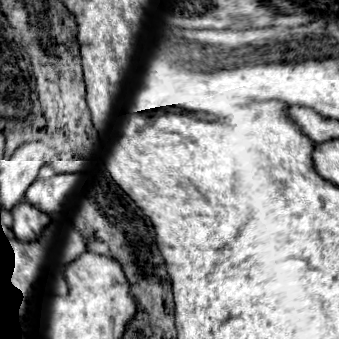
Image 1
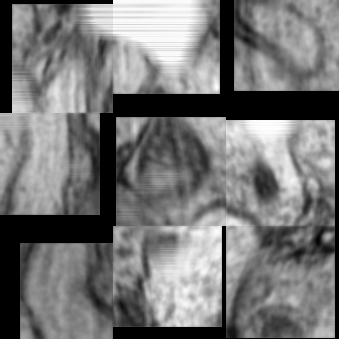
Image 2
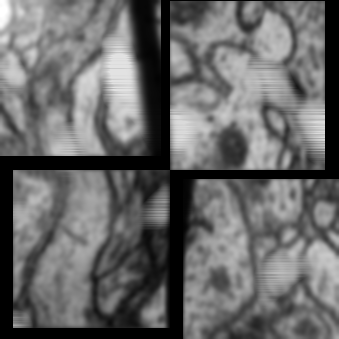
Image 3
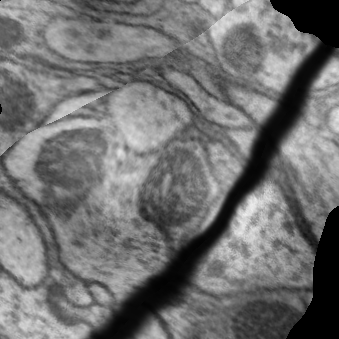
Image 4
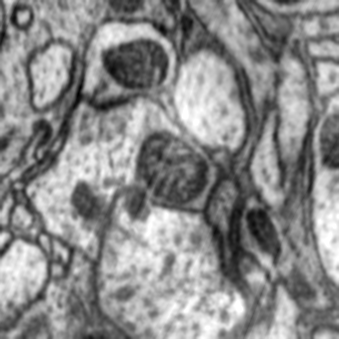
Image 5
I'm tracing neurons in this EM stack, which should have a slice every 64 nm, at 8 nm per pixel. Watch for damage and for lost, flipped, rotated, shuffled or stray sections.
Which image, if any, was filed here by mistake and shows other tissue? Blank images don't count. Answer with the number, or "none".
1

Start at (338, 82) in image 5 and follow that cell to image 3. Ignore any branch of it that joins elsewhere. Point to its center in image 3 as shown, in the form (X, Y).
(9, 64)

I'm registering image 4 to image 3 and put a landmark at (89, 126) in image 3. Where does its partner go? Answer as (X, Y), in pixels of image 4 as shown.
(189, 93)

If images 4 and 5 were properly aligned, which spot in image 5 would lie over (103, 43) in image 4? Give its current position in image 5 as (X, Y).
(210, 2)

